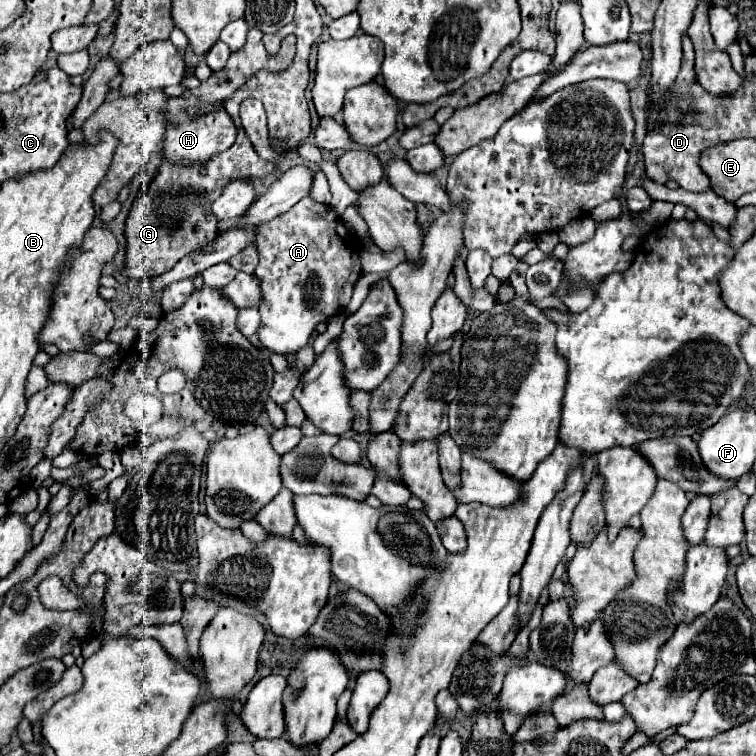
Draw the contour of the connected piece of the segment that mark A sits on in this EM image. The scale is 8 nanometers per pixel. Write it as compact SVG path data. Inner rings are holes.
M310 196L296 202L286 214L274 218L272 222L266 222L256 230L256 248L258 248L258 266L254 270L254 276L260 280L260 316L262 324L258 328L258 338L262 348L276 354L296 354L300 348L308 344L308 338L312 336L318 322L326 322L338 312L342 312L350 298L354 284L362 276L360 260L358 260L358 246L352 242L344 242L338 236L338 224L332 226L320 216L320 204L316 204Z

